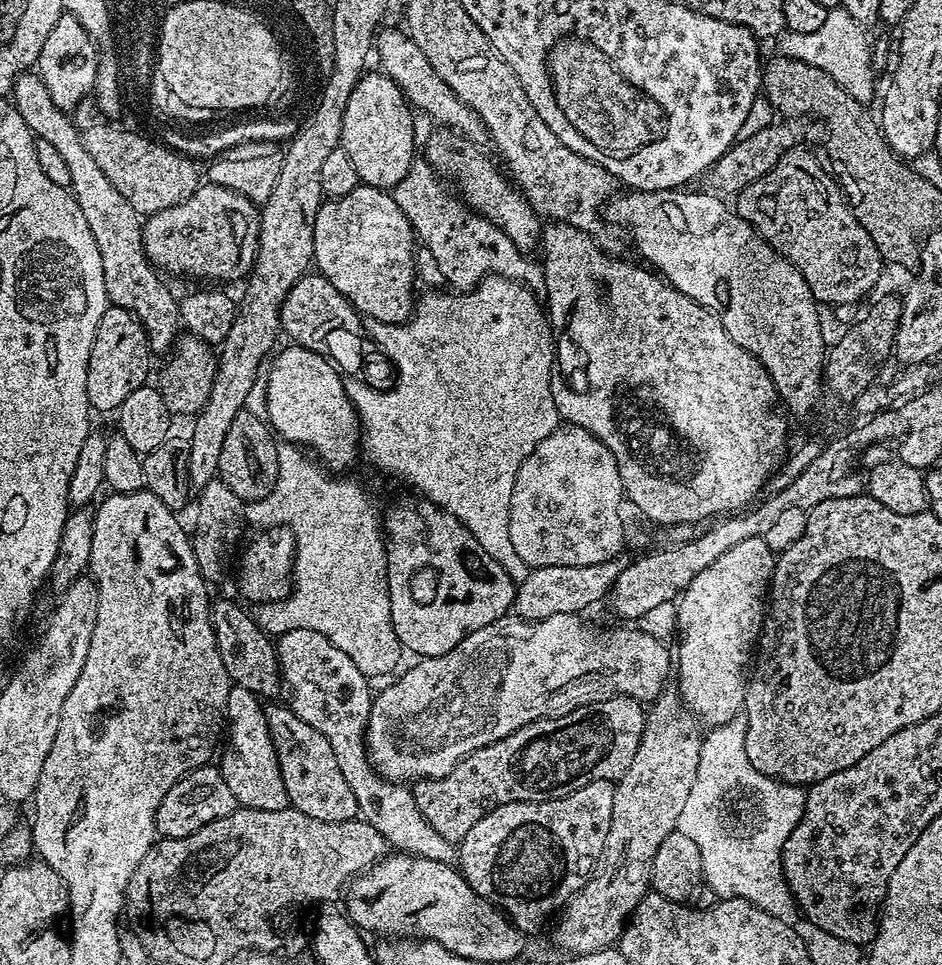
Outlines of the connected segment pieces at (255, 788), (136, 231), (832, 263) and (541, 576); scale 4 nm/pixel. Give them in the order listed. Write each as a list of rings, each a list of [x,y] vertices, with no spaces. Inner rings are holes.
[[[233,685],[227,696],[226,739],[220,759],[220,769],[230,792],[241,807],[262,810],[280,810],[289,807],[285,782],[281,776],[275,746],[266,722],[264,706],[245,687]]]
[[[29,70],[22,73],[14,82],[10,99],[16,105],[18,114],[22,114],[22,122],[26,122],[26,126],[39,139],[52,143],[70,170],[70,191],[90,226],[90,234],[94,234],[94,242],[98,242],[98,254],[102,254],[102,278],[106,278],[109,301],[139,318],[140,325],[146,330],[149,353],[167,353],[178,339],[176,328],[180,305],[178,296],[160,281],[161,273],[149,264],[148,255],[144,253],[141,213],[136,212],[134,206],[130,206],[118,190],[114,190],[110,178],[102,174],[98,162],[94,162],[82,142],[81,129],[76,128],[69,113],[54,106],[54,98],[50,98],[50,90],[46,90],[46,82],[42,82],[39,72]]]
[[[803,147],[792,148],[770,171],[760,179],[751,193],[752,201],[748,208],[752,211],[751,223],[761,238],[778,254],[782,254],[806,278],[812,291],[813,300],[821,305],[840,304],[855,305],[880,280],[880,264],[882,257],[878,246],[874,246],[874,238],[866,234],[864,227],[858,222],[854,210],[849,206],[847,198],[835,176],[820,164]]]
[[[623,552],[610,562],[595,563],[594,566],[564,567],[548,566],[531,569],[527,578],[517,585],[513,611],[525,621],[542,620],[554,614],[583,613],[584,609],[607,597],[618,576],[630,565],[632,558]]]

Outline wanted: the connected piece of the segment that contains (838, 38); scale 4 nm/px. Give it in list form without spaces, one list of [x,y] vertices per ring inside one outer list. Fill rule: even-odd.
[[[842,6],[829,11],[826,22],[821,29],[811,34],[788,32],[781,39],[781,55],[792,60],[804,61],[816,69],[830,74],[832,80],[838,82],[854,97],[855,100],[871,103],[876,90],[872,67],[872,48],[864,36],[865,29]]]

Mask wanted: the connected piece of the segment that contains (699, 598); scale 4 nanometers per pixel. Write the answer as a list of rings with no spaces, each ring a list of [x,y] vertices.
[[[764,537],[749,538],[746,542],[739,542],[738,546],[733,546],[730,550],[726,550],[726,554],[722,554],[722,558],[716,559],[711,566],[706,566],[706,570],[702,570],[702,574],[698,574],[698,578],[694,578],[694,582],[690,582],[690,586],[686,586],[686,590],[681,592],[678,597],[678,603],[676,604],[676,622],[679,632],[678,641],[680,640],[680,685],[678,685],[678,691],[685,701],[690,702],[691,707],[695,709],[699,719],[705,725],[715,726],[717,724],[725,724],[733,720],[734,717],[741,715],[744,706],[744,695],[748,693],[750,665],[754,660],[754,649],[757,647],[760,633],[764,627],[766,597],[770,592],[772,571],[775,565],[776,556],[770,546],[767,545]]]

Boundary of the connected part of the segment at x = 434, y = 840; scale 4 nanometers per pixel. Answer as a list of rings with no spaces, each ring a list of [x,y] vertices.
[[[290,630],[289,632],[283,632],[280,637],[275,641],[276,645],[276,657],[278,658],[278,662],[280,663],[280,675],[282,677],[283,683],[286,685],[287,691],[288,688],[291,691],[290,696],[292,700],[290,700],[291,710],[294,711],[296,716],[300,718],[300,720],[306,722],[306,724],[310,724],[312,728],[318,730],[328,742],[330,742],[330,746],[332,746],[334,750],[334,754],[338,761],[338,765],[342,772],[344,778],[348,782],[350,788],[352,788],[356,798],[357,804],[359,808],[359,815],[361,819],[367,821],[370,826],[373,826],[374,830],[382,834],[384,838],[386,838],[388,844],[397,851],[407,855],[414,855],[418,857],[428,857],[431,861],[442,861],[444,863],[453,863],[455,858],[457,857],[457,849],[455,845],[452,845],[450,841],[440,834],[432,826],[430,826],[429,822],[423,814],[421,813],[420,808],[417,806],[415,793],[403,783],[396,782],[385,779],[380,773],[377,773],[370,759],[368,758],[368,749],[366,743],[366,729],[369,722],[369,716],[371,712],[372,706],[372,692],[368,690],[368,684],[370,684],[369,677],[364,676],[362,674],[362,670],[358,670],[358,666],[354,666],[354,662],[350,662],[350,658],[346,654],[342,654],[342,650],[338,650],[338,646],[334,646],[334,642],[330,642],[330,638],[326,638],[322,634],[318,634],[318,630]]]

